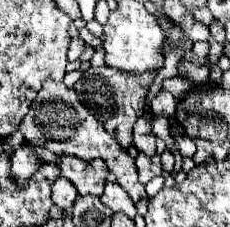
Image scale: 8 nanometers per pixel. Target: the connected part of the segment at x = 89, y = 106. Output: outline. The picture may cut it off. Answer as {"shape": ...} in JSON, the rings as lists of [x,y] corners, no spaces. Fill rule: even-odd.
{"shape":[[[90,66],[82,74],[82,78],[74,84],[74,90],[80,102],[86,106],[86,110],[90,110],[90,114],[94,114],[98,122],[104,124],[104,128],[118,138],[122,148],[130,148],[132,146],[132,126],[144,110],[146,88],[156,78],[156,72],[158,70],[144,72],[144,74],[126,74],[126,72],[108,68],[108,66],[102,66],[102,68]]]}

